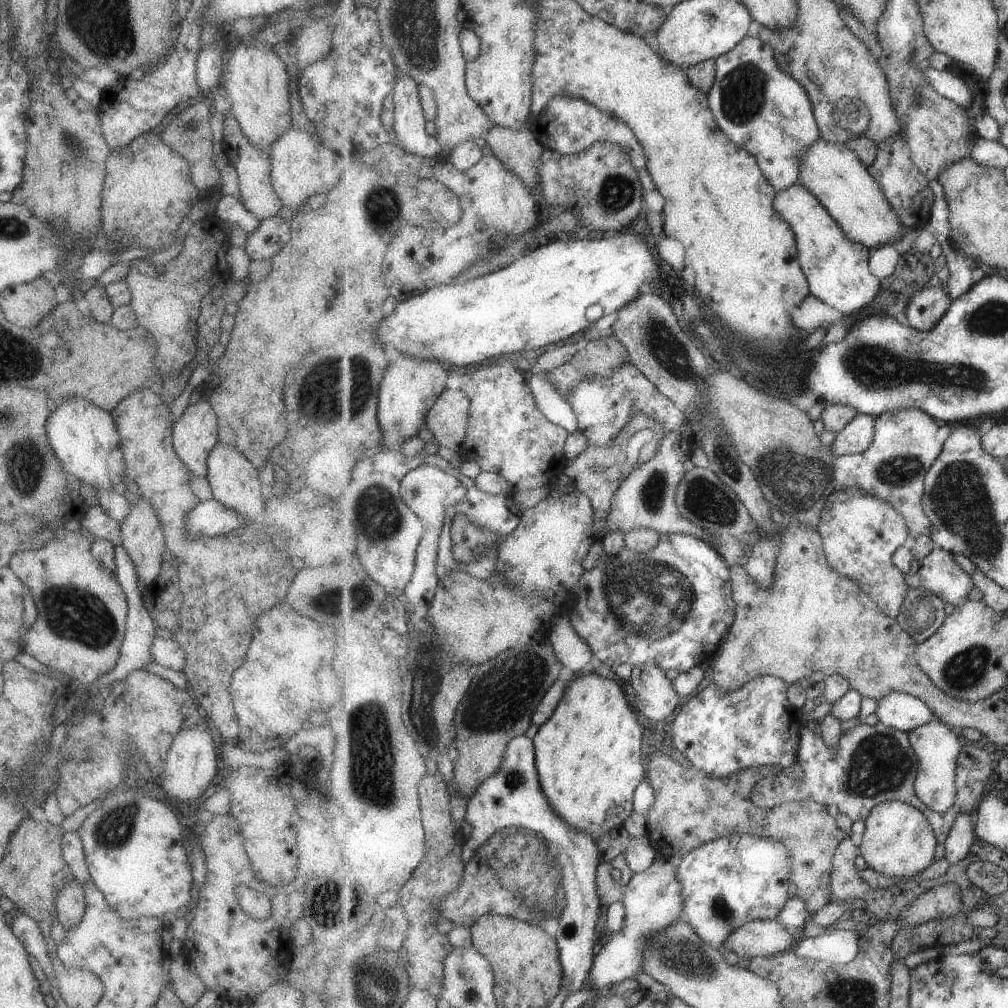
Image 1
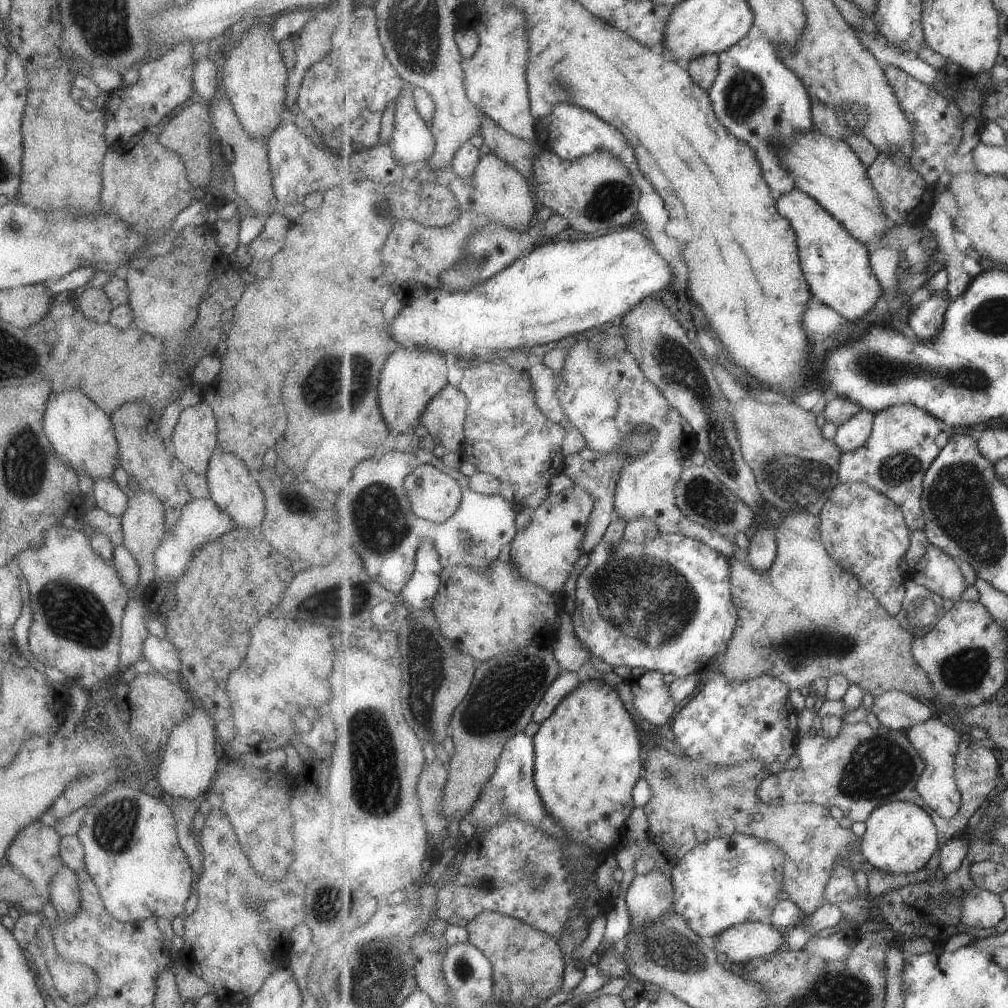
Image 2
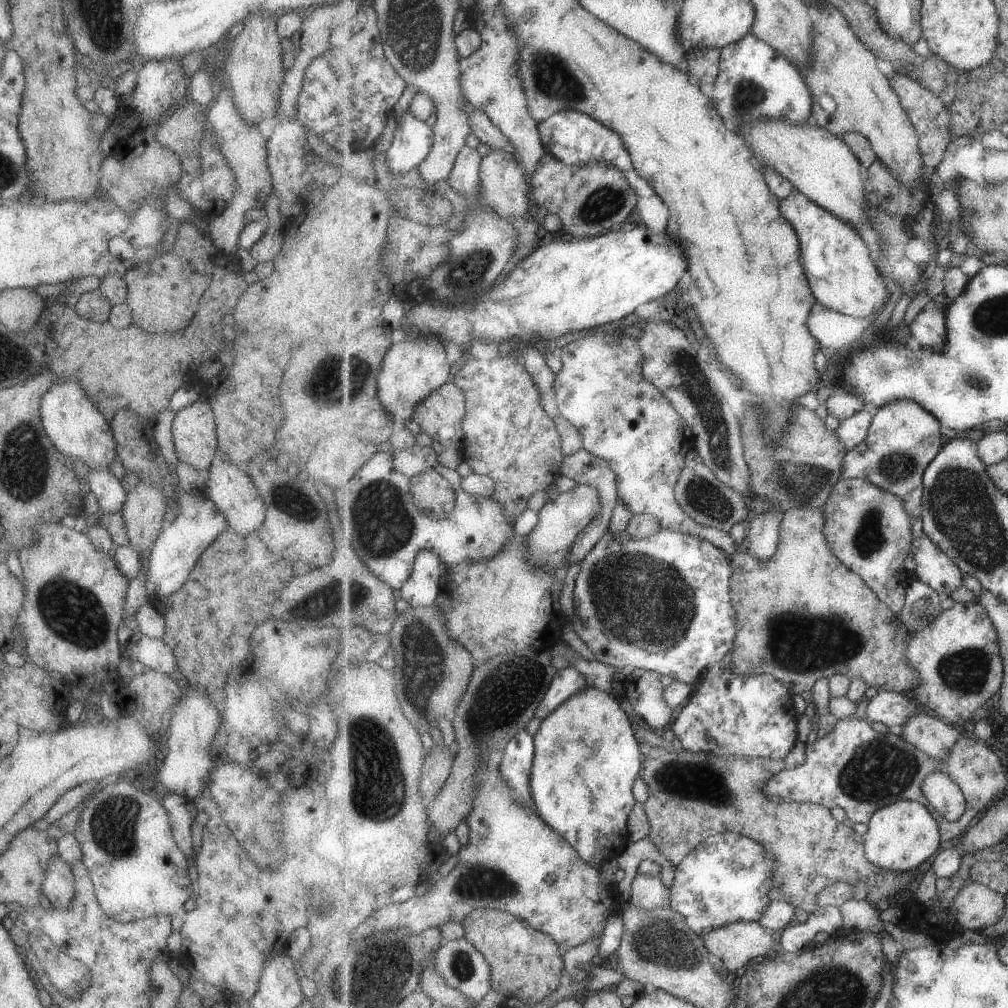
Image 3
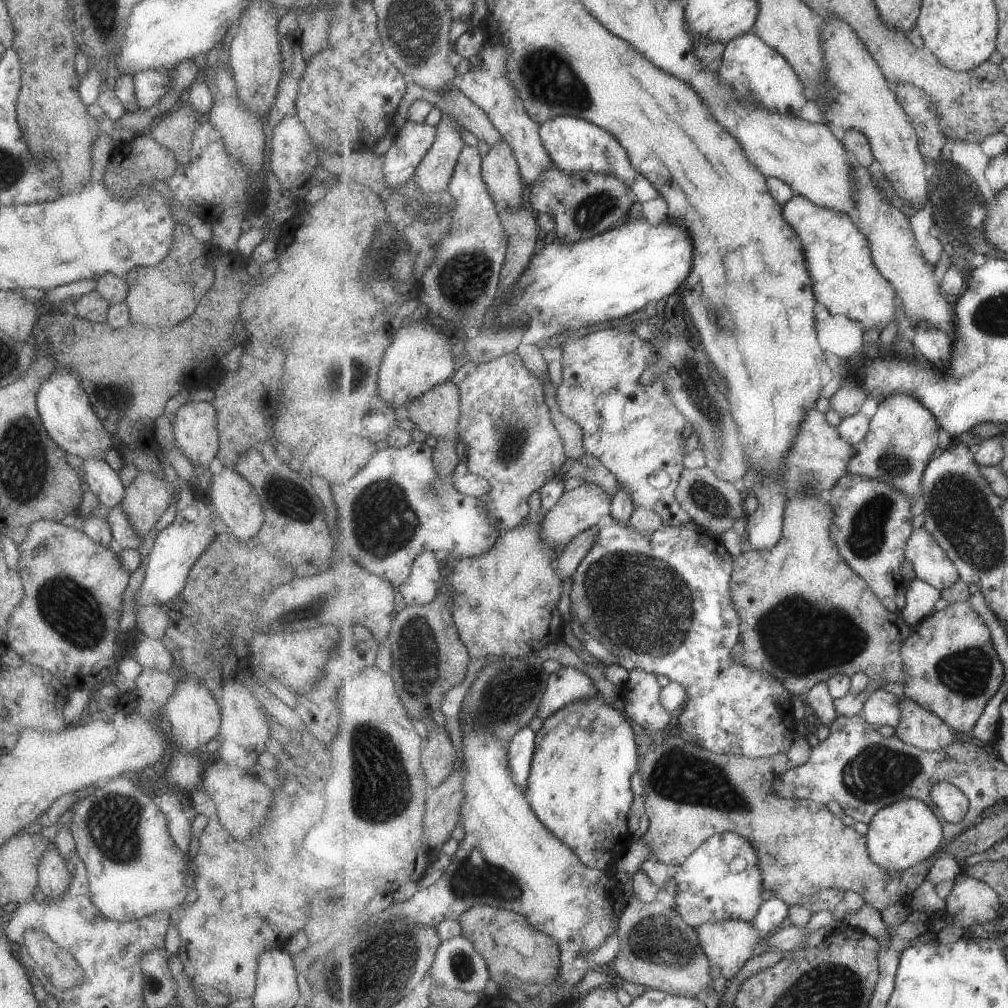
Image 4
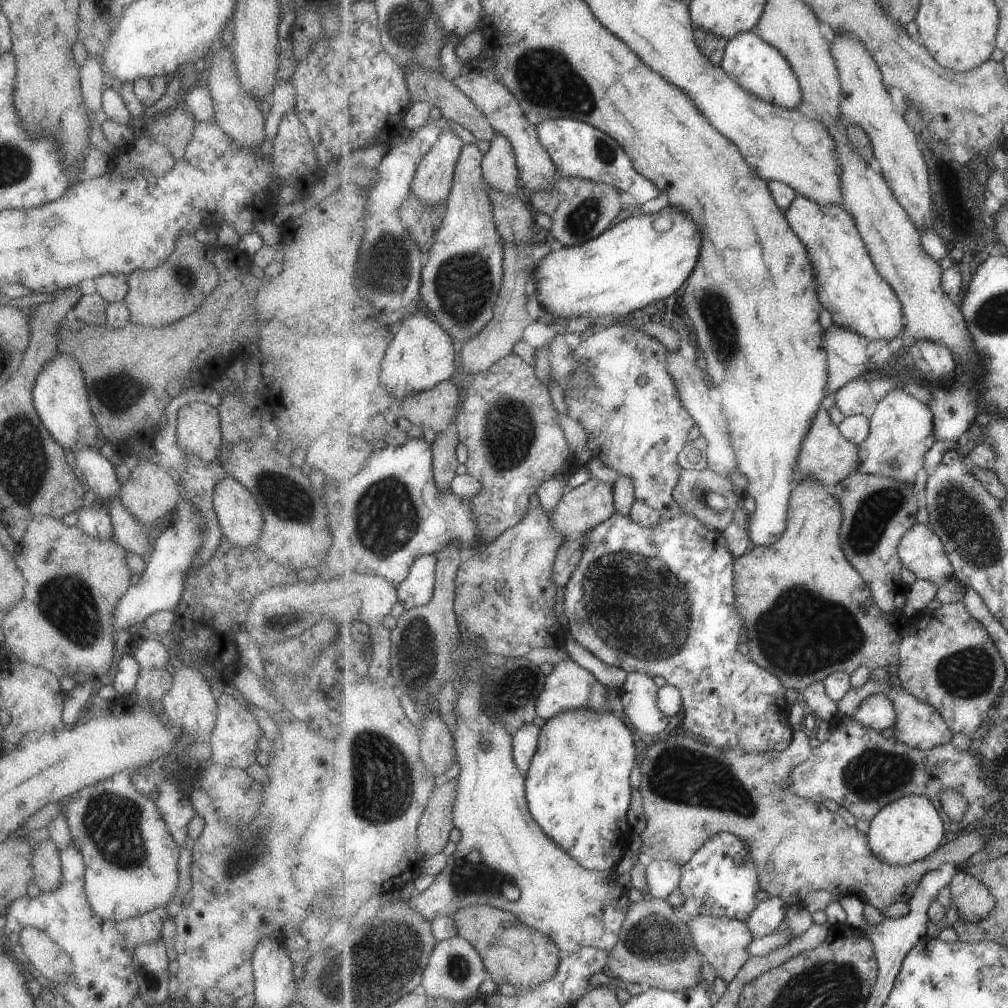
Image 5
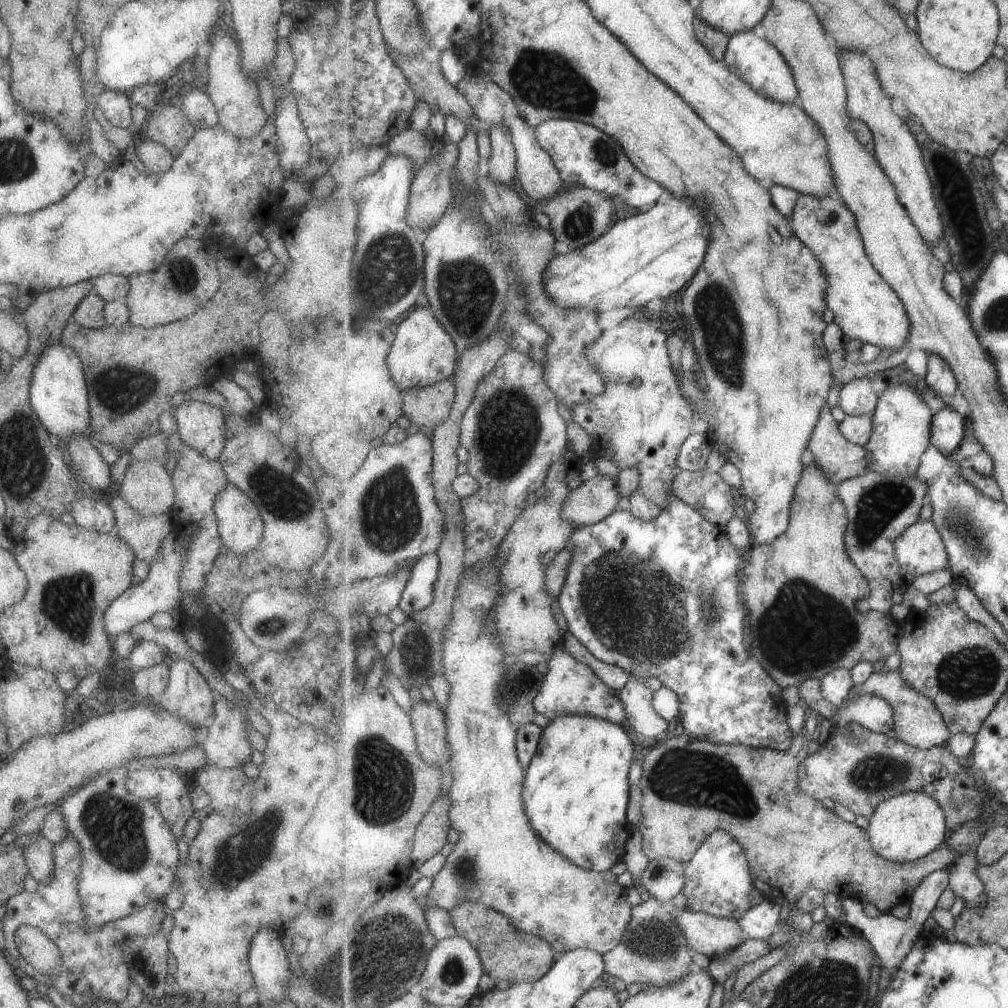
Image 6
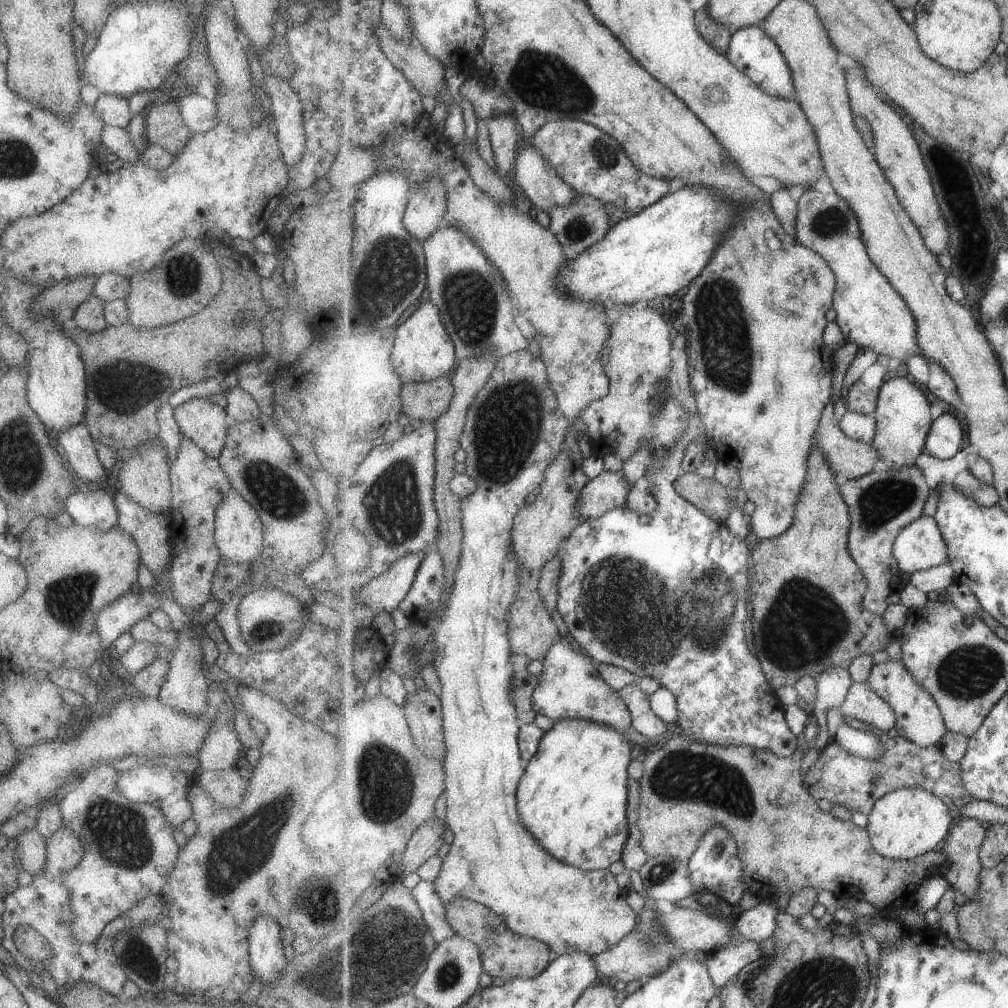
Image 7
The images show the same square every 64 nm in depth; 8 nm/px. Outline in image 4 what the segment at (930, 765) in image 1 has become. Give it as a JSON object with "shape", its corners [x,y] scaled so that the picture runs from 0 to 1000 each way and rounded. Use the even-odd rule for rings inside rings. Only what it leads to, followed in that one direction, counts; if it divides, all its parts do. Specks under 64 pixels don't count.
{"shape":[[[893,688],[894,717],[889,730],[916,745],[932,745],[949,734],[949,728],[932,709]],[[939,776],[931,777],[925,783],[925,792],[932,800],[935,811],[943,816],[951,816],[961,807],[961,792],[949,780]]]}

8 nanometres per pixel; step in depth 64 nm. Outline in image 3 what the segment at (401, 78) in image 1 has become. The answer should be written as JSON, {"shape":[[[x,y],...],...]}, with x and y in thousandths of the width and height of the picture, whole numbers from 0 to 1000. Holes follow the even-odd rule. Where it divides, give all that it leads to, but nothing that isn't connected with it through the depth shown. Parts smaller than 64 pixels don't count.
{"shape":[[[406,107],[396,119],[389,144],[383,151],[388,171],[396,171],[398,178],[415,168],[428,152],[432,142],[431,127],[407,113]]]}

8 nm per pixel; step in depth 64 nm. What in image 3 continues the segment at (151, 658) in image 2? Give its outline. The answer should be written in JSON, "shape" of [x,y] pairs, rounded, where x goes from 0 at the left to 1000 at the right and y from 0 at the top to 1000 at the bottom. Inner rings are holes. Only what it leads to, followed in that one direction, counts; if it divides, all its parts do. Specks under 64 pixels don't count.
{"shape":[[[138,630],[137,634],[132,643],[134,655],[153,667],[173,670],[174,653],[160,633],[154,634]]]}

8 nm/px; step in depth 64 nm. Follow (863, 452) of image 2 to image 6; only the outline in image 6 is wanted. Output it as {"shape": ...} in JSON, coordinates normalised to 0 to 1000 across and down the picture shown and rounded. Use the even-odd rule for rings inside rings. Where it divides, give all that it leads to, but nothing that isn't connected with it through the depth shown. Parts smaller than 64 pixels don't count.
{"shape":[[[888,377],[872,394],[868,407],[866,433],[858,440],[862,448],[861,466],[872,470],[908,472],[916,448],[922,444],[926,429],[927,410],[906,383]]]}

